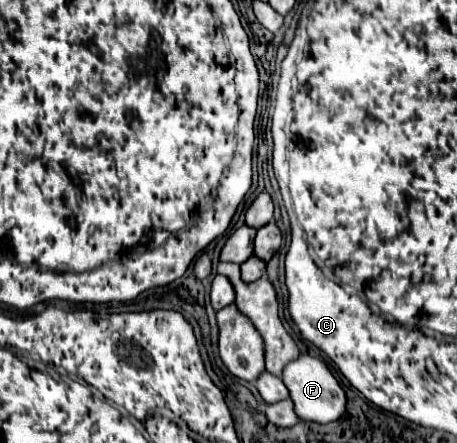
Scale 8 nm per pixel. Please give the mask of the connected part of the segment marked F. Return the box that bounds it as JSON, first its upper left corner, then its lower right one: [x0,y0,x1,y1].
[281,354,347,424]

